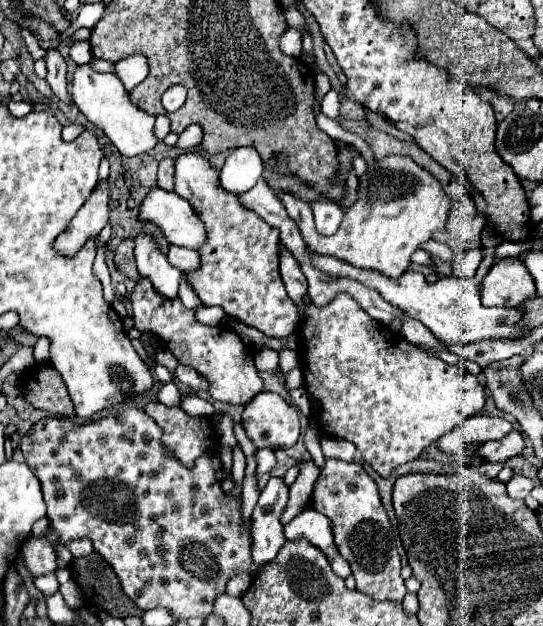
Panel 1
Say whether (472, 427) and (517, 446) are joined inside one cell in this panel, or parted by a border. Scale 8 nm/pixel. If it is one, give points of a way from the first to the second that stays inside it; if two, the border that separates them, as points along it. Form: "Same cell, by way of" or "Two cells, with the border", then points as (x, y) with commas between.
Two cells, with the border (480, 445), (488, 441), (501, 440), (501, 438), (508, 436), (509, 432), (512, 432), (514, 430)

